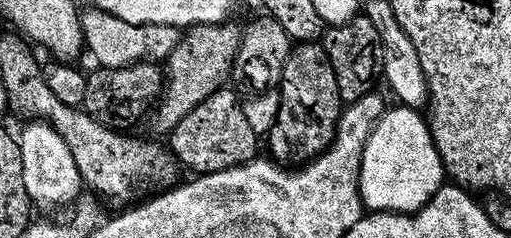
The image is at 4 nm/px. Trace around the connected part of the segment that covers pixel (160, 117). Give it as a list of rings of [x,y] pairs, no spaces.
[[[227,21],[216,24],[198,24],[187,28],[180,36],[180,44],[173,49],[166,60],[166,78],[162,94],[147,116],[146,124],[156,137],[167,136],[169,131],[194,109],[194,105],[202,105],[210,93],[225,86],[232,78],[234,57],[240,48],[242,34],[241,24]]]

